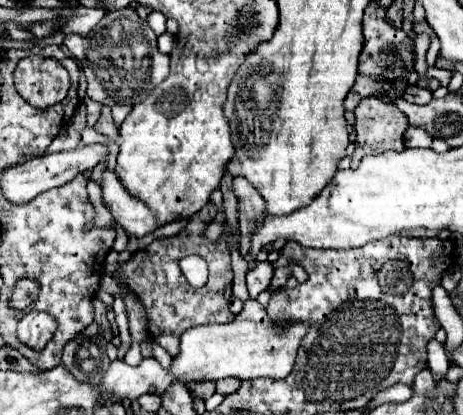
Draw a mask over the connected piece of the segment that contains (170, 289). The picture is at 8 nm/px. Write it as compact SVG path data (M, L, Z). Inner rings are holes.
M213 203L205 205L177 235L155 239L149 247L135 251L133 257L127 259L119 269L119 281L131 287L131 291L139 297L147 311L151 337L163 349L167 349L171 357L179 355L179 339L187 329L209 323L231 323L235 319L235 315L229 311L229 301L223 295L225 285L233 281L231 243L227 241L231 229L225 225L225 233L219 241L215 241L221 245L205 239L205 229L215 221L217 213L219 209ZM187 255L201 255L209 265L209 281L207 285L203 285L203 289L193 289L179 269L179 261Z

